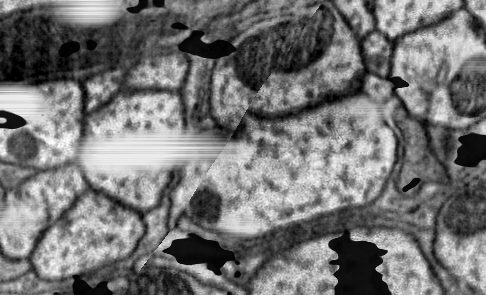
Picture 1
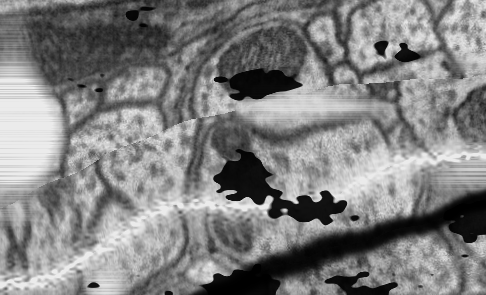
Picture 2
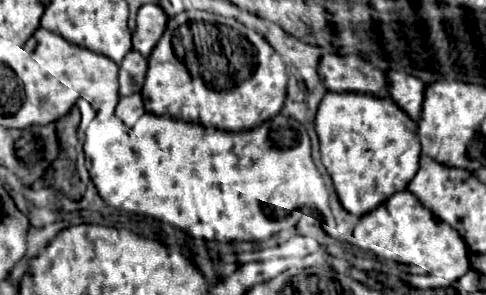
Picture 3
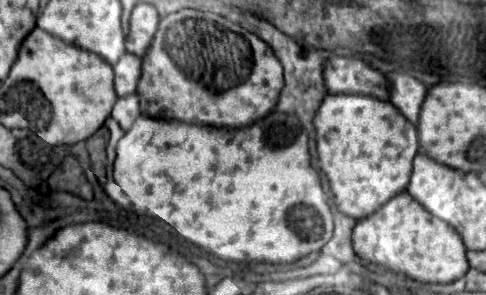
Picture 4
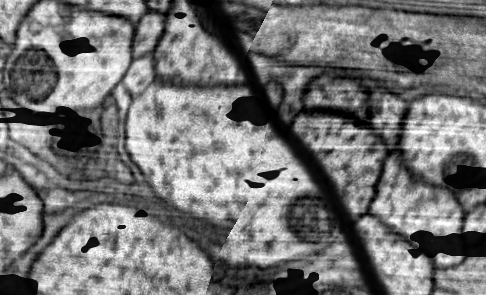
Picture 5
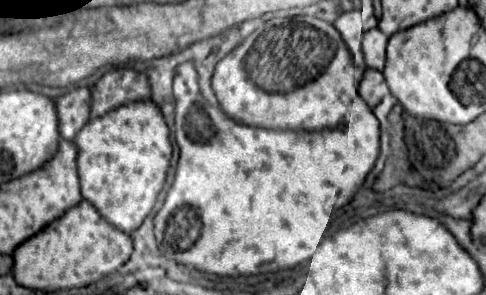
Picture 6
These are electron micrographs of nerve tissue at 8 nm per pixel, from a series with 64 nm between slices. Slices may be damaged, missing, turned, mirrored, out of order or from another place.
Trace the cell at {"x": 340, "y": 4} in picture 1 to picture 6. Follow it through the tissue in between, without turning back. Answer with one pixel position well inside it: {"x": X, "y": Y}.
{"x": 351, "y": 24}

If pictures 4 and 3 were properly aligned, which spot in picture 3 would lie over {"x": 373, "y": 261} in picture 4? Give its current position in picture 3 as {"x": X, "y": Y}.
{"x": 345, "y": 242}

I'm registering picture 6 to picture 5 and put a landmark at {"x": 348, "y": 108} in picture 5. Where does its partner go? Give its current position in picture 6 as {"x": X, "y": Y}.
{"x": 114, "y": 100}

